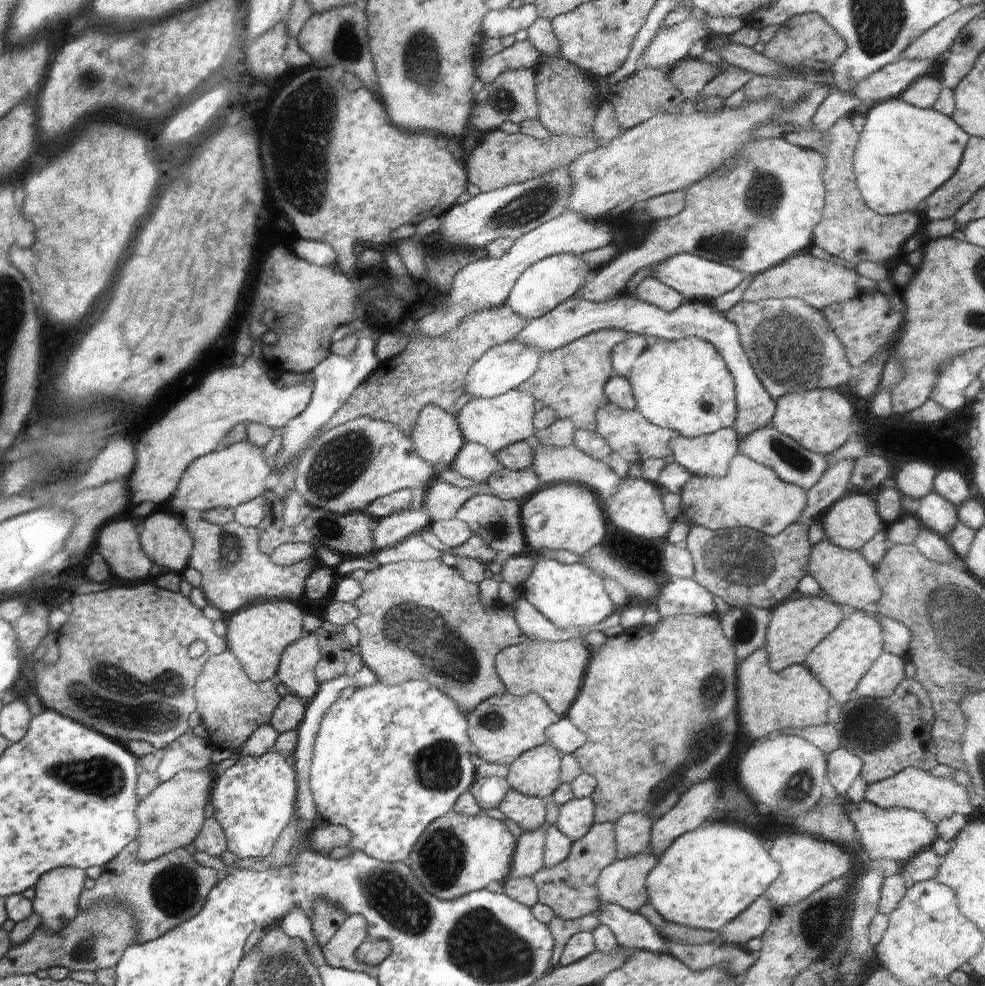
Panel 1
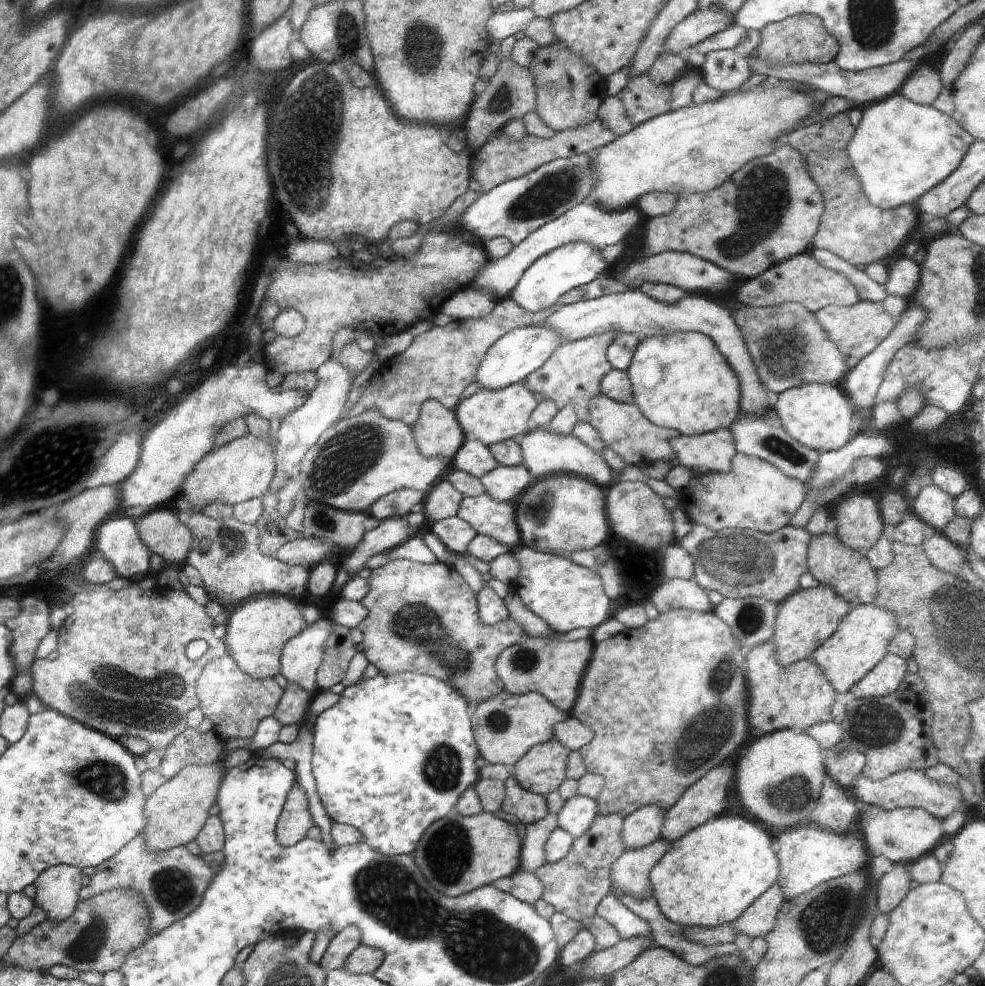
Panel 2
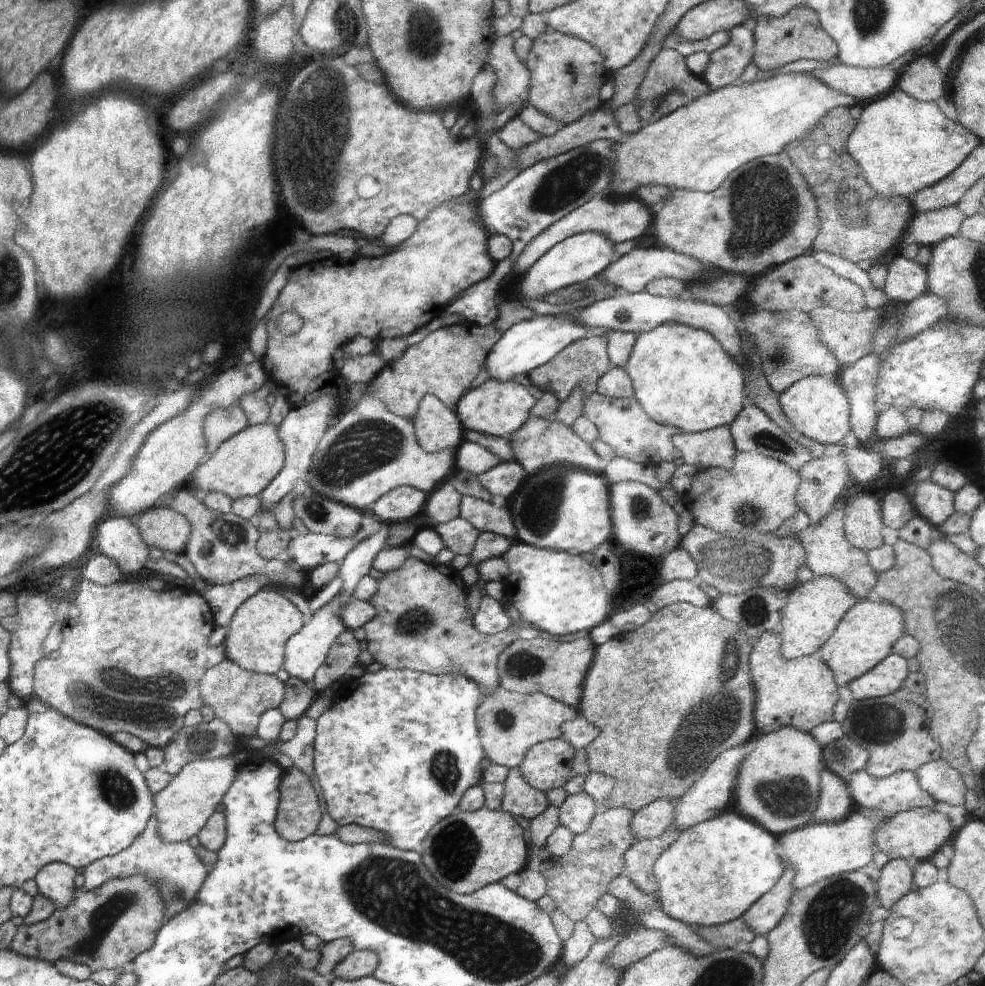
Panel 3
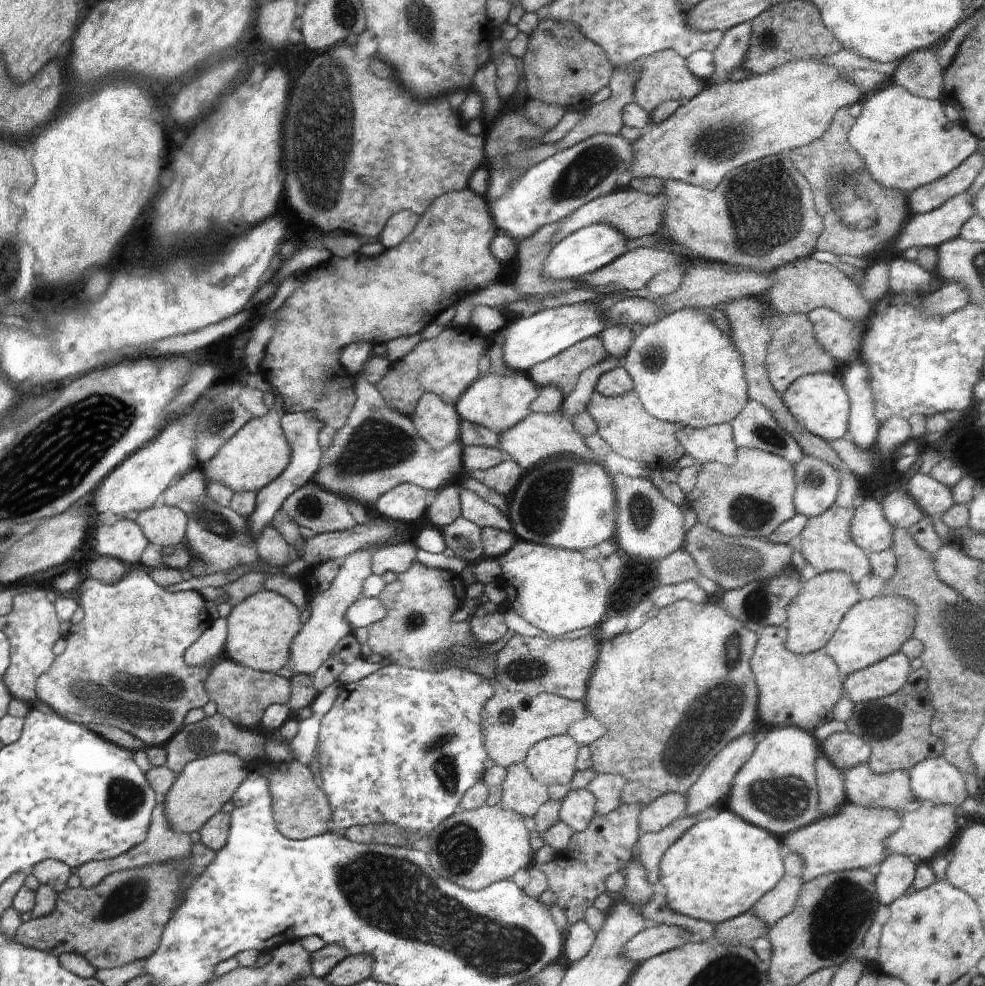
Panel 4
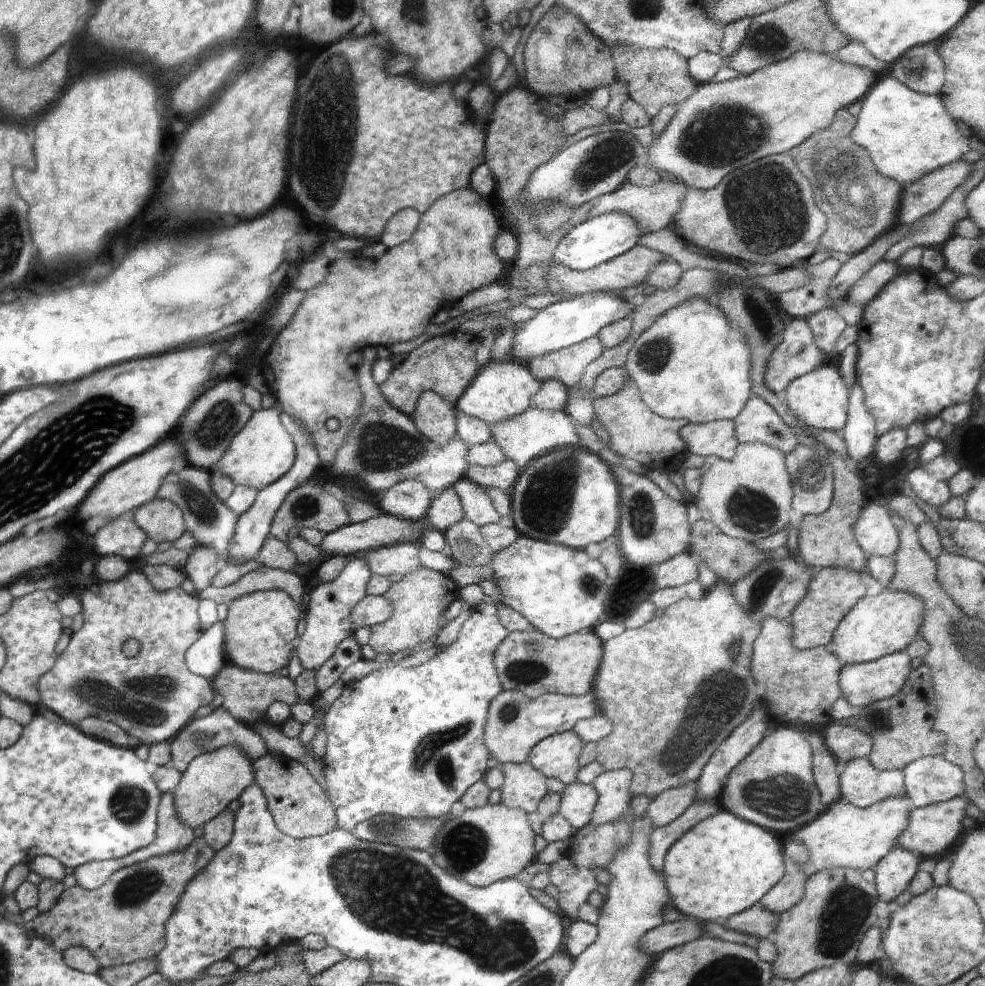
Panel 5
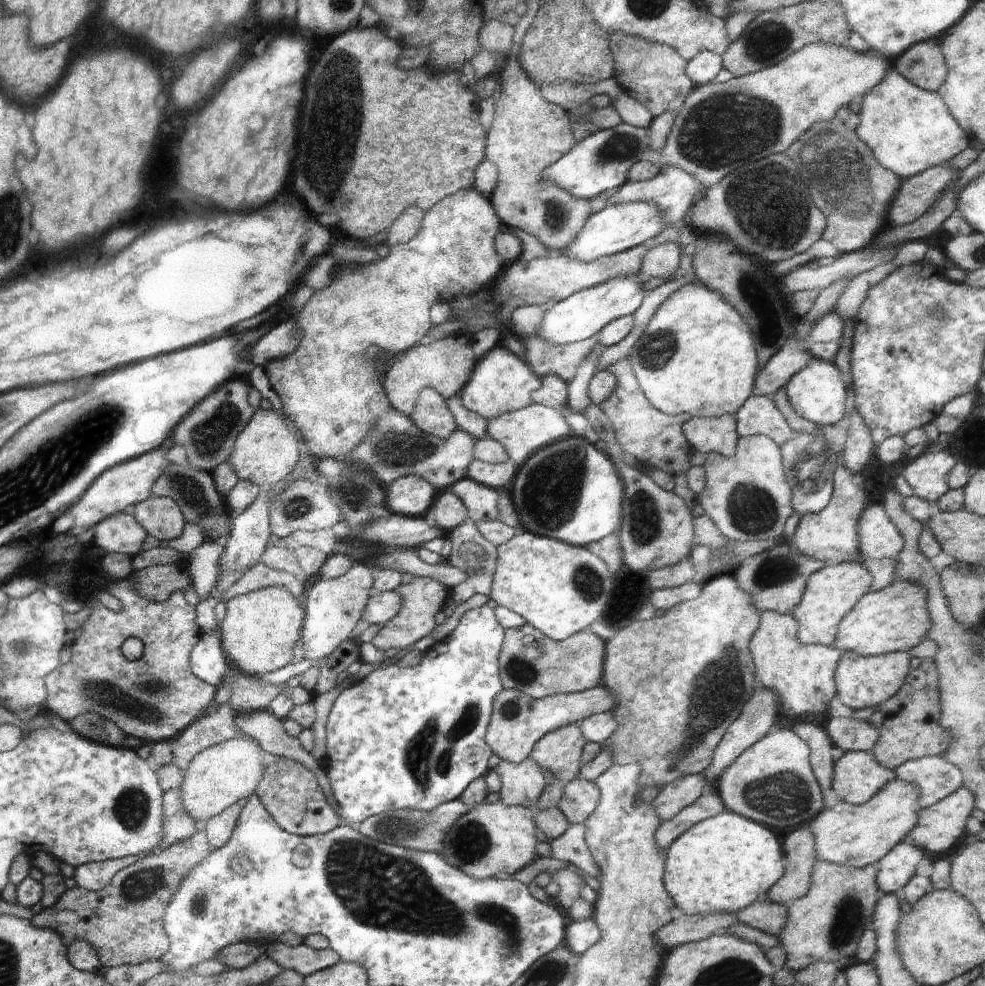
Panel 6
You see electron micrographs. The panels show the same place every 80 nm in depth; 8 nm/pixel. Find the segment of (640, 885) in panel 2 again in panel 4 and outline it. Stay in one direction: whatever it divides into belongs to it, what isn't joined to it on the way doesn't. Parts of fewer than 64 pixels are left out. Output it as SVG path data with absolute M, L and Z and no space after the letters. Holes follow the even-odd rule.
M688 815L676 819L662 831L646 833L639 836L633 847L633 856L644 863L653 886L659 884L660 861L669 846L672 846L691 826L694 826L704 816Z

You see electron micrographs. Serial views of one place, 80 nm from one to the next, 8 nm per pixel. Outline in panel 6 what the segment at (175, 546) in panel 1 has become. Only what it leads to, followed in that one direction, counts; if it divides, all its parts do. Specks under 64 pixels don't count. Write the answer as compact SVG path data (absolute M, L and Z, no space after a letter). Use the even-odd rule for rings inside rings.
M154 494L135 505L130 512L147 529L148 534L159 542L178 539L187 524L177 501L168 497L157 497Z

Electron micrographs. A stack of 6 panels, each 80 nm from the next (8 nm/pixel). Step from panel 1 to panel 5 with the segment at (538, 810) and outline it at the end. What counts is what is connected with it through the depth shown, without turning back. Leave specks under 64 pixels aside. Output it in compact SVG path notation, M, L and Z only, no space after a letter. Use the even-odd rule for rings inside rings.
M528 761L506 763L501 766L504 775L501 803L508 808L521 808L534 812L548 794L548 777Z

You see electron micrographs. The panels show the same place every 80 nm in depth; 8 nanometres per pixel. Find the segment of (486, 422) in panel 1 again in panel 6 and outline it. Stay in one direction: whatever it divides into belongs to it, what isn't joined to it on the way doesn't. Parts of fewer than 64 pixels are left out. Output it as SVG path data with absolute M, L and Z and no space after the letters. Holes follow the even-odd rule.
M504 344L494 346L476 360L475 370L460 394L462 404L487 421L505 412L526 407L531 403L530 393L540 388L540 378L534 374L534 370L528 368L530 365L526 358L518 357Z

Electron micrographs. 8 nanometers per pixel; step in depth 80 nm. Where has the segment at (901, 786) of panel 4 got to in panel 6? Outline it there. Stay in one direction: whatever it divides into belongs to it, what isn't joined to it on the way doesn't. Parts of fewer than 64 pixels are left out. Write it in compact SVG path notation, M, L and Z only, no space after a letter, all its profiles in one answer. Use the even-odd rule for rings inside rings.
M846 751L833 766L831 788L841 801L862 804L884 784L896 779L896 773L883 767L872 752Z

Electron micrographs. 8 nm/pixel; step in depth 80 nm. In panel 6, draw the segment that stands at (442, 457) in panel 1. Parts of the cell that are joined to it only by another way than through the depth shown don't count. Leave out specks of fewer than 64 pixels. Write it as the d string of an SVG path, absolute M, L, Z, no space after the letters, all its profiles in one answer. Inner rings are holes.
M427 387L419 395L410 419L424 432L447 439L456 432L456 420L448 407L442 394L438 394L436 389Z

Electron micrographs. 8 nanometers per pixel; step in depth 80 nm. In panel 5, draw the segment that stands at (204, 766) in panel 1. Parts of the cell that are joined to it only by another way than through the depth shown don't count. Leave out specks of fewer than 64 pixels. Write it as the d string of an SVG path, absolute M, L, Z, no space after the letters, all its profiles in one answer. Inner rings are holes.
M222 706L214 709L210 715L197 718L187 724L175 737L167 742L167 745L171 752L170 766L181 772L181 774L197 756L222 747L235 746L241 748L251 760L259 759L268 753L262 737L253 730L252 726L236 720Z

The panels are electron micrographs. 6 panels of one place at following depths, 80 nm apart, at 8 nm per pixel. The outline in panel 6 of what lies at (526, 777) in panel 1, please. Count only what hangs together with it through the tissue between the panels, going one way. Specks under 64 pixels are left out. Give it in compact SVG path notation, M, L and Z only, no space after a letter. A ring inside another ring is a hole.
M579 722L572 723L544 735L535 744L530 758L545 771L552 772L554 778L560 779L566 786L567 782L579 776L587 741Z

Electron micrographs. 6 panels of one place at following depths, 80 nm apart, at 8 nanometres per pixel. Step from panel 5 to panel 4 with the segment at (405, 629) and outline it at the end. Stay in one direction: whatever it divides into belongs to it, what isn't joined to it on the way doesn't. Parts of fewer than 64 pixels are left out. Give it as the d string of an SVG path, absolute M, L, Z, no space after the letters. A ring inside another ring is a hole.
M416 560L412 562L408 570L397 574L396 579L388 583L377 596L385 606L386 614L382 620L367 626L367 643L371 652L383 656L387 664L396 664L409 669L437 671L448 665L458 665L472 668L485 675L494 675L491 664L494 654L492 657L483 656L482 659L462 656L462 652L471 653L479 647L469 622L460 621L454 624L450 620L458 604L466 600L465 587L461 574L433 569Z

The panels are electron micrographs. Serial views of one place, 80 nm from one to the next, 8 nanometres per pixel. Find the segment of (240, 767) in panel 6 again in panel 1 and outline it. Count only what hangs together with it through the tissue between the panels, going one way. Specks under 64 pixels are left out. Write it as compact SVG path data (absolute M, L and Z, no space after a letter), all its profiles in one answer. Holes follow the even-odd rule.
M186 769L167 782L160 783L148 796L140 800L140 807L136 808L136 820L140 820L136 860L140 864L160 859L182 846L188 846L190 842L195 842L207 821L205 810L206 804L211 800L213 780L210 769Z

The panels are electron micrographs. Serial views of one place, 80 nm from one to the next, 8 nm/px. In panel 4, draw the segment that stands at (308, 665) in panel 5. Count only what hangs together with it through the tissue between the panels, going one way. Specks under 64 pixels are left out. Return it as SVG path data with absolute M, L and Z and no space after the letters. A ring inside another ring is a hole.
M373 545L370 549L362 549L347 556L340 563L341 567L337 577L326 587L315 594L309 602L310 617L304 624L299 635L295 636L292 643L292 662L297 673L314 675L320 667L330 658L332 651L348 634L354 630L351 621L347 619L347 612L351 606L363 596L363 586L367 578L373 573L371 571L371 556L378 548Z

